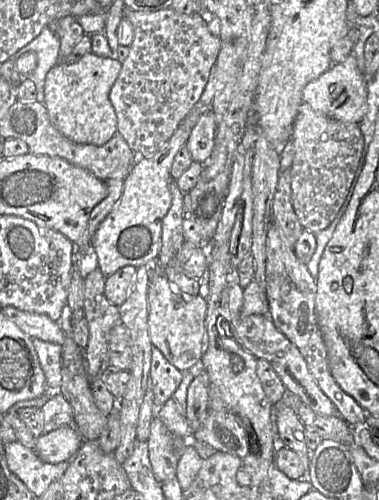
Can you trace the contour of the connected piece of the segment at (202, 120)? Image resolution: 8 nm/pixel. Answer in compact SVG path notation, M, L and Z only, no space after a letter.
M203 110L185 144L193 162L205 164L214 148L216 120L210 110Z

